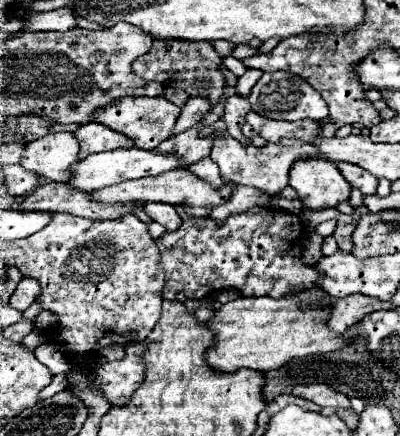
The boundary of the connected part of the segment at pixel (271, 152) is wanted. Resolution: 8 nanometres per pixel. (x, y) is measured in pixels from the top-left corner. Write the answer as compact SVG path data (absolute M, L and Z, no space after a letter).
M222 120L214 122L212 128L206 130L206 134L210 134L210 130L218 130L214 134L212 160L220 166L222 180L224 182L234 182L238 186L254 186L254 188L270 194L270 196L278 196L288 186L288 172L290 172L294 162L304 160L304 158L324 158L324 156L320 156L320 150L314 144L308 144L308 142L296 140L296 138L284 138L280 144L266 142L266 146L258 148L252 142L242 144L240 140L232 138L226 132Z

